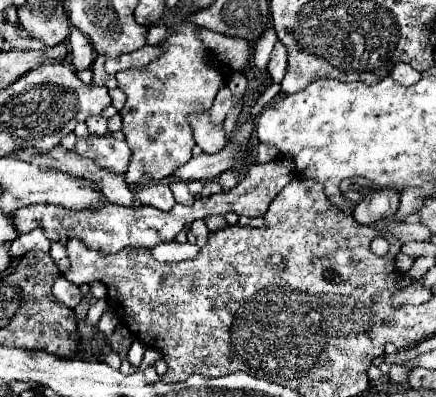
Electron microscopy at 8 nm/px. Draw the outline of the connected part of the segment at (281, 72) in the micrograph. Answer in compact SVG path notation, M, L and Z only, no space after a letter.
M277 42L273 48L273 54L271 54L271 60L267 64L267 72L273 80L273 84L281 84L281 80L285 76L285 68L287 68L287 50L281 42Z

